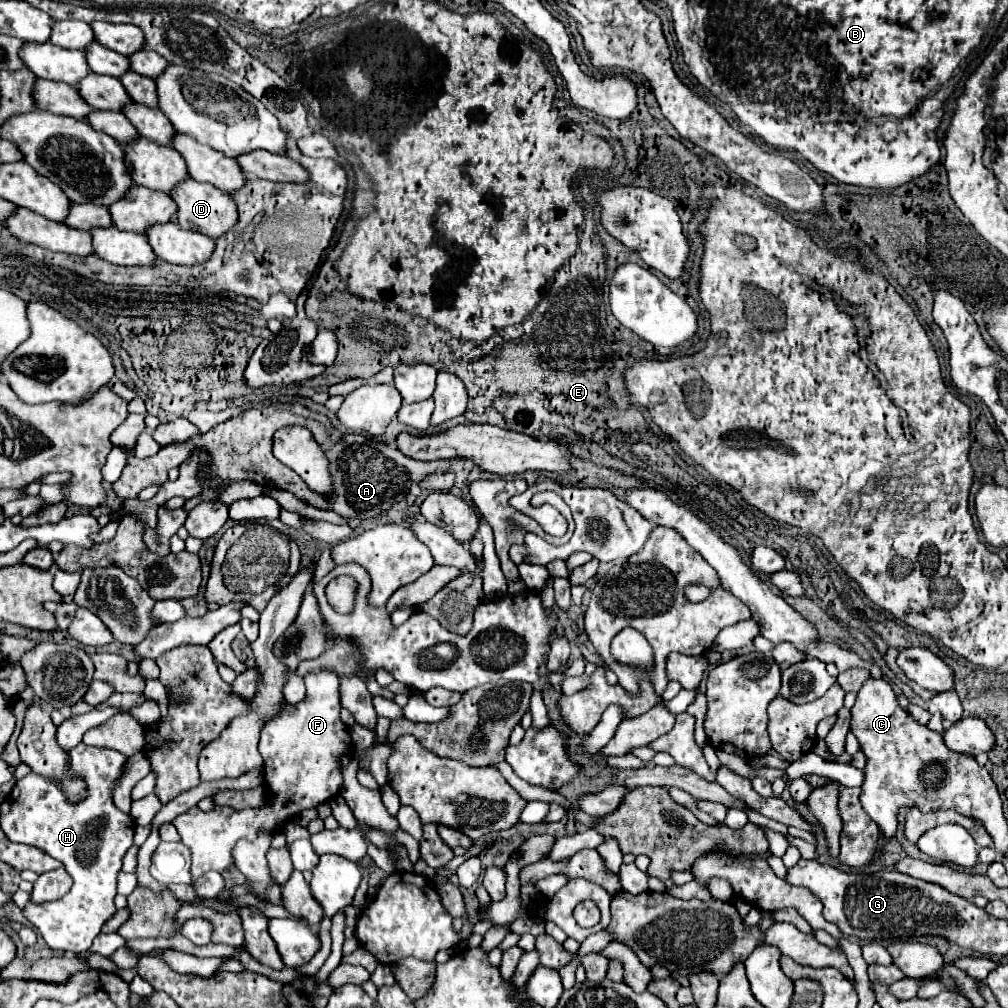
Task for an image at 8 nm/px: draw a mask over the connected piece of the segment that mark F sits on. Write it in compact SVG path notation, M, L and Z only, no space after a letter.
M322 670L322 672L310 672L304 676L306 682L306 698L296 704L292 712L282 710L274 720L266 722L266 726L260 732L260 754L264 756L264 784L270 792L268 802L262 808L246 808L238 812L236 808L226 806L214 806L208 812L202 812L198 808L190 808L188 812L174 818L174 826L182 838L182 844L186 844L192 852L192 882L196 882L202 874L214 870L218 874L224 874L234 864L232 848L238 840L256 840L262 832L276 832L278 824L286 824L288 820L294 820L302 810L316 808L318 804L330 800L336 796L342 788L342 768L338 758L344 752L352 750L352 740L348 728L340 720L340 700L338 700L338 676L334 672Z

